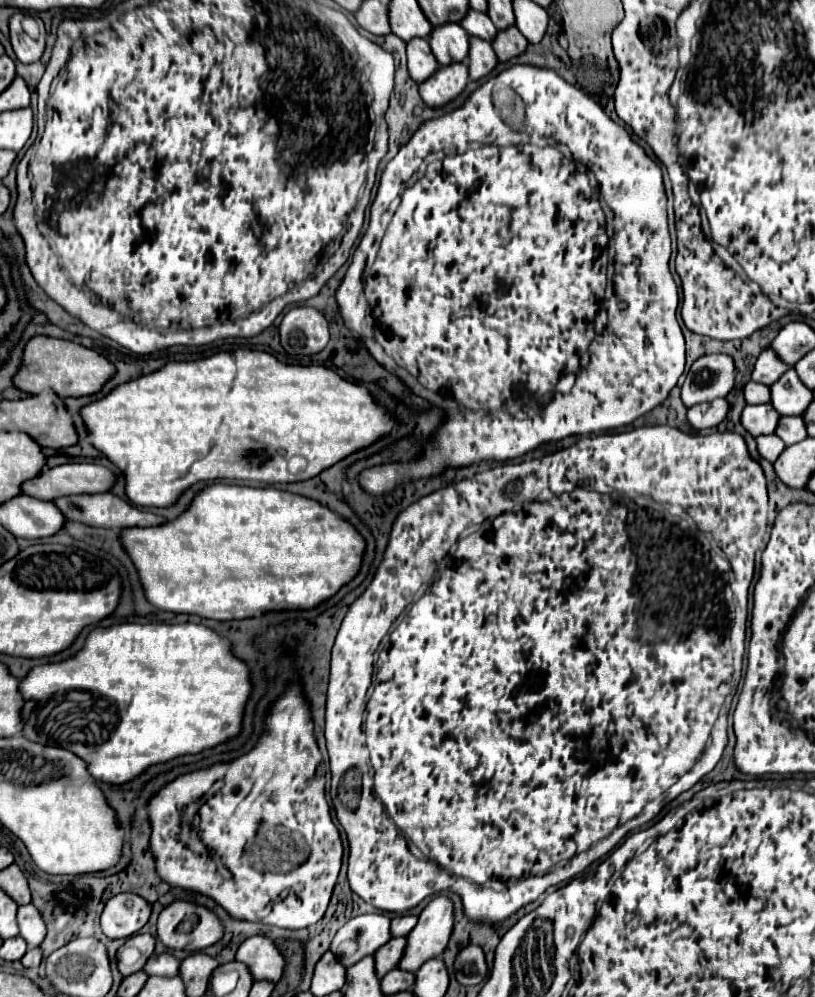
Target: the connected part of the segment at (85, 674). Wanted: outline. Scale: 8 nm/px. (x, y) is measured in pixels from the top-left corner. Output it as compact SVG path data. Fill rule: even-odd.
M120 623L120 625L112 625L112 627L92 629L88 633L82 649L76 655L72 655L64 661L52 661L52 663L32 667L28 671L28 675L24 679L20 679L18 691L24 697L24 705L20 709L20 721L22 721L22 735L26 739L30 739L34 743L62 747L66 751L72 751L88 765L88 773L92 777L96 777L98 781L104 781L104 783L120 785L120 783L126 783L126 781L138 777L148 765L170 761L170 759L174 759L178 755L184 755L184 753L198 753L206 747L214 747L214 745L234 737L240 729L244 703L250 695L250 681L248 681L248 667L230 653L228 639L216 635L212 629L208 629L204 625L196 625L196 623L178 623L178 625L168 625L168 623L146 623L146 625Z

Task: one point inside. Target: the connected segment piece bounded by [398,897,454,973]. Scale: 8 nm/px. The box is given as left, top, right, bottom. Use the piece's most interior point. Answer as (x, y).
(428, 939)

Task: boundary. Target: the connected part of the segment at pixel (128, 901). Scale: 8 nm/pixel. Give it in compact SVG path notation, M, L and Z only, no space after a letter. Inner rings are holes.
M120 893L106 903L100 915L100 927L108 939L128 939L148 921L148 917L150 905L142 897Z

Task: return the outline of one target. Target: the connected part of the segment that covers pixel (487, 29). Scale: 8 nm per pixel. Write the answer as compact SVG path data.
M468 9L464 19L460 21L460 25L470 33L470 35L476 35L480 39L486 39L486 41L492 41L492 37L496 37L496 27L492 25L490 17L486 13L480 13L476 9Z

